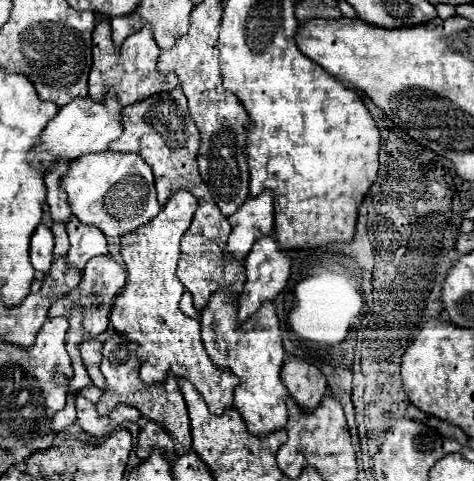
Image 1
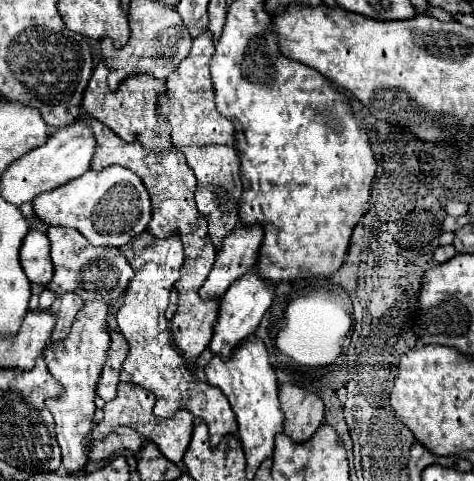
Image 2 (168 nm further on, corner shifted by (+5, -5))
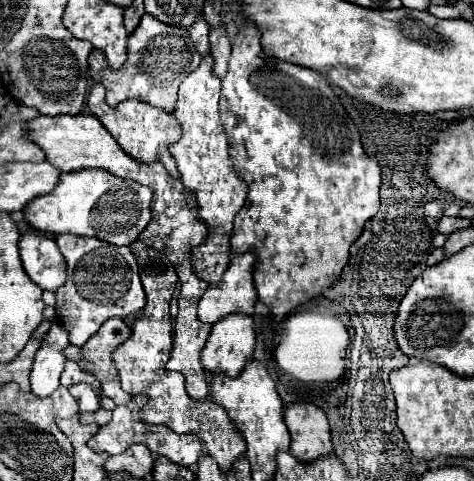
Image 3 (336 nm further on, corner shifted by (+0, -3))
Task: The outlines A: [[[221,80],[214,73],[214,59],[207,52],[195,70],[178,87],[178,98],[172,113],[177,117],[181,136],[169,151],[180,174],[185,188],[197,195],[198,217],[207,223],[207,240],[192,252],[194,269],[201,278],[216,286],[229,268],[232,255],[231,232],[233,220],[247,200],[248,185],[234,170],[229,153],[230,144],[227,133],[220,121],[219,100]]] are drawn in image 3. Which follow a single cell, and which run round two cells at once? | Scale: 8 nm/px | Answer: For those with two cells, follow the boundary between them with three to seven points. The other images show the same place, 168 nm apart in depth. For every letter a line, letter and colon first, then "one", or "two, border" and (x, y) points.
A: one

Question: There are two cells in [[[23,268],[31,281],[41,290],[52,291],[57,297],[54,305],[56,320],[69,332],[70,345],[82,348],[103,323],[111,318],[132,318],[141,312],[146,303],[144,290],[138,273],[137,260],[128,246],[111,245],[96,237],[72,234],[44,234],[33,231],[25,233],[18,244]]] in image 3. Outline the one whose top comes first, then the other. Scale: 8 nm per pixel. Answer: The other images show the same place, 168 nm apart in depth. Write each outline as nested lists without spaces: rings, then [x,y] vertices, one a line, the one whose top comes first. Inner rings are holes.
[[[36,230],[25,233],[18,248],[23,268],[41,290],[54,292],[64,285],[67,264],[54,236]]]
[[[56,234],[57,246],[67,264],[66,280],[54,291],[56,320],[69,332],[70,345],[82,348],[111,318],[132,318],[146,303],[137,260],[128,246],[111,245],[96,237]]]

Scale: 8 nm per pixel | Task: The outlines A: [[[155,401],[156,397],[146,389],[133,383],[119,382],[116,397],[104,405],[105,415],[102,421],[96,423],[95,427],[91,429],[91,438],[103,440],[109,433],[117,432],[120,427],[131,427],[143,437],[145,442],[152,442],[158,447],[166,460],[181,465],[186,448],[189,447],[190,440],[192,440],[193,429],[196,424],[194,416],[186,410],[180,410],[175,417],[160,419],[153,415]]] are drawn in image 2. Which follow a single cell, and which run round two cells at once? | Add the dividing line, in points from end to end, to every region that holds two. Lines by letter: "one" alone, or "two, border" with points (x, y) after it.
A: one

